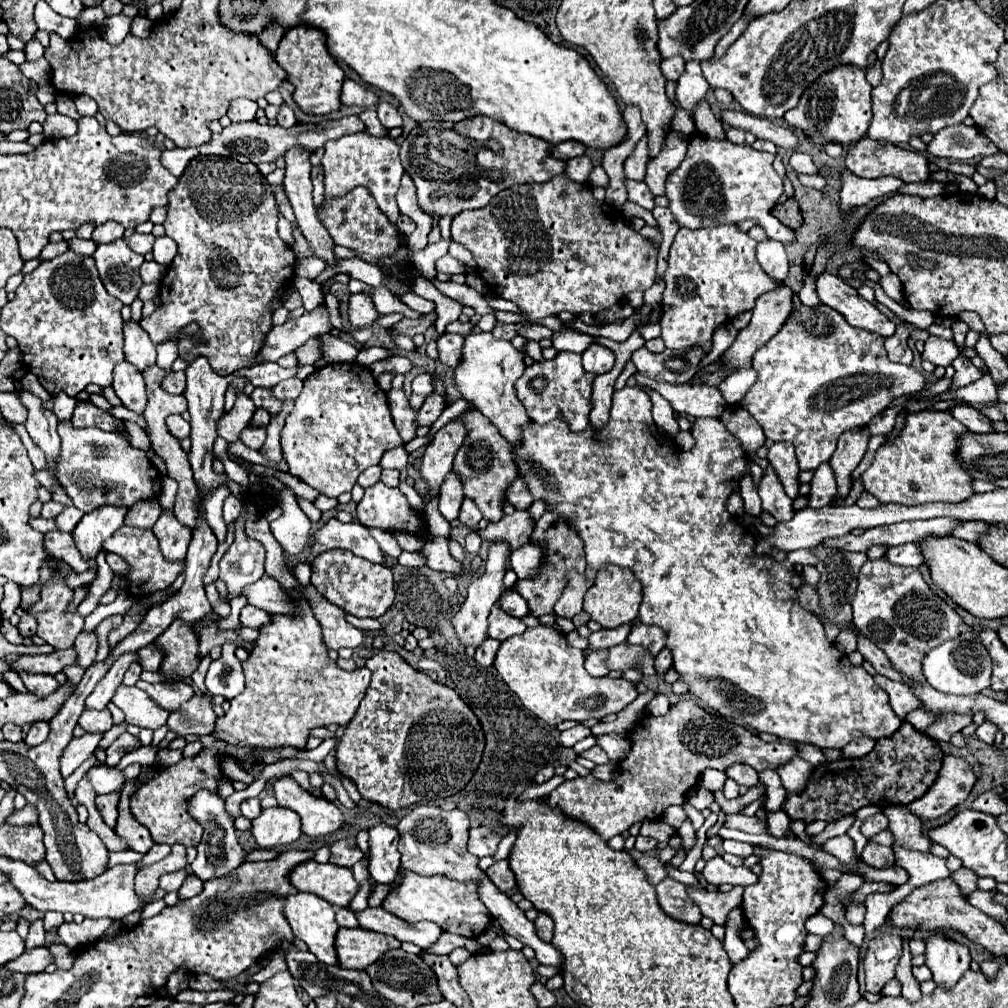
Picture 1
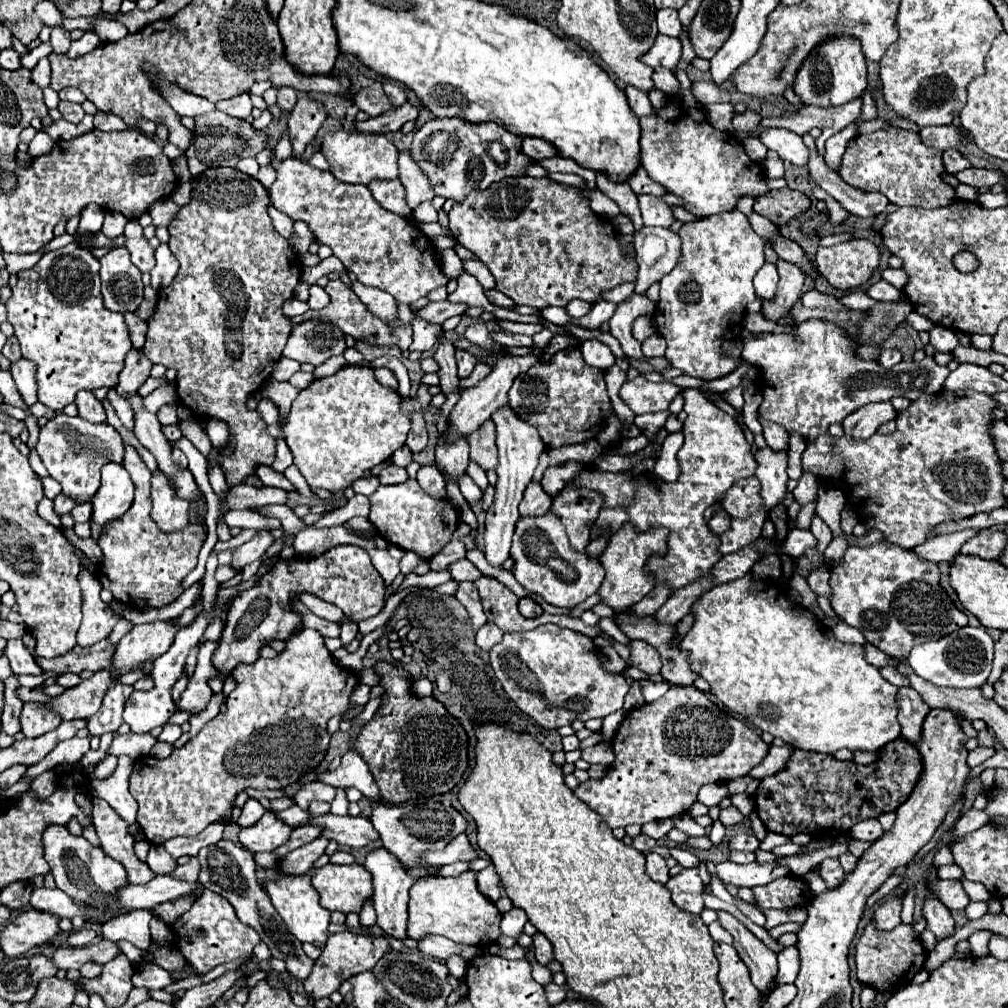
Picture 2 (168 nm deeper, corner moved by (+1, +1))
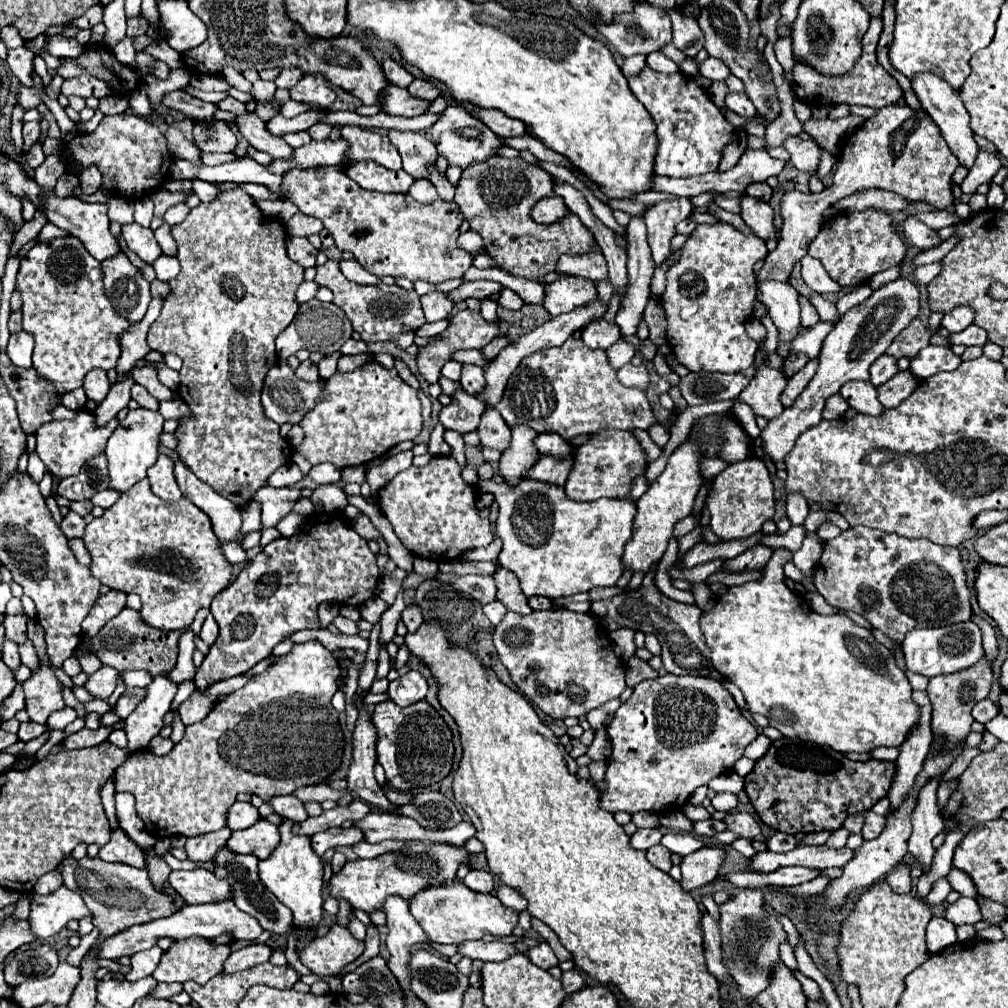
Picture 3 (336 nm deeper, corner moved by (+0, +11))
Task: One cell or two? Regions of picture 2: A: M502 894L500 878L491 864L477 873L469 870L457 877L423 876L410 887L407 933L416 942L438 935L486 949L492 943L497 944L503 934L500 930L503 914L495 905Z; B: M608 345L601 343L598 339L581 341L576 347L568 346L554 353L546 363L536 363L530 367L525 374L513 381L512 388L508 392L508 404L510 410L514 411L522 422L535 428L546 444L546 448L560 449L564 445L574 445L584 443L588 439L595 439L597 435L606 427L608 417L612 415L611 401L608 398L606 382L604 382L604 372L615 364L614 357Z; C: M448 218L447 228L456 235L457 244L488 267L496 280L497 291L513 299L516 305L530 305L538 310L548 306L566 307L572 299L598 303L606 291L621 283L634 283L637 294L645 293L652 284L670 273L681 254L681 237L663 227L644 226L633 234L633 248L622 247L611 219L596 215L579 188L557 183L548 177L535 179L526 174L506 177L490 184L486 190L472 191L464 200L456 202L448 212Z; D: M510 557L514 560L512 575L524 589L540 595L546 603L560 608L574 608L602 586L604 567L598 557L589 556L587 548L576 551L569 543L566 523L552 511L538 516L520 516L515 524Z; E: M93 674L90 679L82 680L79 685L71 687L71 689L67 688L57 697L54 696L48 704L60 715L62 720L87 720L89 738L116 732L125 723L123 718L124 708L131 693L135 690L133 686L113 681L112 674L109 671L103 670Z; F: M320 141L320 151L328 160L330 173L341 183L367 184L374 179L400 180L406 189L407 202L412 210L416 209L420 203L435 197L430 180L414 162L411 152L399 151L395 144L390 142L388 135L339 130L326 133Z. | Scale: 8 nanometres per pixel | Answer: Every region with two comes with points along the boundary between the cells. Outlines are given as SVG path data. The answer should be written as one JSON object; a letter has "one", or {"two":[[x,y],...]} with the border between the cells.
{"A":{"two":[[476,873],[477,889],[489,901],[494,903]]},"B":{"two":[[579,346],[583,359],[603,372]]},"C":{"two":[[633,248],[637,264],[635,284]]},"D":"one","E":{"two":[[114,681],[103,695],[99,709],[86,719]]},"F":{"two":[[399,151],[397,155],[399,179]]}}

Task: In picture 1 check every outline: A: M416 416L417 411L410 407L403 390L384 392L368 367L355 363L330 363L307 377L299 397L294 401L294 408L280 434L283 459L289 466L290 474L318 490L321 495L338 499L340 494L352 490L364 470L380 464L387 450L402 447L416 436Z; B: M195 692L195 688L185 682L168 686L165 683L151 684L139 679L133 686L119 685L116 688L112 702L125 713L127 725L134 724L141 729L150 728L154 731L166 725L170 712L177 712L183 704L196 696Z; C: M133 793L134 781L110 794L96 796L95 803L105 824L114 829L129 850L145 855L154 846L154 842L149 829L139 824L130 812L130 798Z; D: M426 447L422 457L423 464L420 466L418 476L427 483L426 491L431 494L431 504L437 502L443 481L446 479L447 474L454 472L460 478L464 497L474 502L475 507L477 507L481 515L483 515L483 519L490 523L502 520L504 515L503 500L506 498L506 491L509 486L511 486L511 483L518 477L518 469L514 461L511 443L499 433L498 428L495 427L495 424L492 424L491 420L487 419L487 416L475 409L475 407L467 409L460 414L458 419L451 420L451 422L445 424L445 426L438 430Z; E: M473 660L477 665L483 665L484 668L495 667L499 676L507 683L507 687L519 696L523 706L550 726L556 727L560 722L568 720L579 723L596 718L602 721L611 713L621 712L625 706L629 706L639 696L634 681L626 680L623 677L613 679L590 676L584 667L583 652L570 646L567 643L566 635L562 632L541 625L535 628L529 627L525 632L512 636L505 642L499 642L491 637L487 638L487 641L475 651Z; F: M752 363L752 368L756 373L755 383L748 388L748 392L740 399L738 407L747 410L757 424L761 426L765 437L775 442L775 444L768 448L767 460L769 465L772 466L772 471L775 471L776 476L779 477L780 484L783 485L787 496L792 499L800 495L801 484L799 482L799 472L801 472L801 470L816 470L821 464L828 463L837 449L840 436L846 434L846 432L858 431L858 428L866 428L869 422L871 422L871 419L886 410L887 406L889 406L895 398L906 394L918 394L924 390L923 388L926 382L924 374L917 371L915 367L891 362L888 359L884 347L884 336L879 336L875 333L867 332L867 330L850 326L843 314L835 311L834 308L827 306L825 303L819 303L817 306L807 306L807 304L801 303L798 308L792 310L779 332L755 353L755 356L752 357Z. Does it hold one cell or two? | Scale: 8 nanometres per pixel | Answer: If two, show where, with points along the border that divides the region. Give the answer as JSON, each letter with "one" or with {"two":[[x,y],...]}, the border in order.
{"A":{"two":[[386,393],[389,413],[403,444]]},"B":{"two":[[133,685],[142,689],[169,713]]},"C":{"two":[[122,789],[117,804],[117,817],[114,829]]},"D":{"two":[[458,418],[463,424],[465,434],[462,443],[454,453],[451,466],[452,471]]},"E":{"two":[[501,642],[494,657],[494,666]]},"F":{"two":[[775,443],[777,441],[788,441],[794,448],[798,465],[802,469]]}}

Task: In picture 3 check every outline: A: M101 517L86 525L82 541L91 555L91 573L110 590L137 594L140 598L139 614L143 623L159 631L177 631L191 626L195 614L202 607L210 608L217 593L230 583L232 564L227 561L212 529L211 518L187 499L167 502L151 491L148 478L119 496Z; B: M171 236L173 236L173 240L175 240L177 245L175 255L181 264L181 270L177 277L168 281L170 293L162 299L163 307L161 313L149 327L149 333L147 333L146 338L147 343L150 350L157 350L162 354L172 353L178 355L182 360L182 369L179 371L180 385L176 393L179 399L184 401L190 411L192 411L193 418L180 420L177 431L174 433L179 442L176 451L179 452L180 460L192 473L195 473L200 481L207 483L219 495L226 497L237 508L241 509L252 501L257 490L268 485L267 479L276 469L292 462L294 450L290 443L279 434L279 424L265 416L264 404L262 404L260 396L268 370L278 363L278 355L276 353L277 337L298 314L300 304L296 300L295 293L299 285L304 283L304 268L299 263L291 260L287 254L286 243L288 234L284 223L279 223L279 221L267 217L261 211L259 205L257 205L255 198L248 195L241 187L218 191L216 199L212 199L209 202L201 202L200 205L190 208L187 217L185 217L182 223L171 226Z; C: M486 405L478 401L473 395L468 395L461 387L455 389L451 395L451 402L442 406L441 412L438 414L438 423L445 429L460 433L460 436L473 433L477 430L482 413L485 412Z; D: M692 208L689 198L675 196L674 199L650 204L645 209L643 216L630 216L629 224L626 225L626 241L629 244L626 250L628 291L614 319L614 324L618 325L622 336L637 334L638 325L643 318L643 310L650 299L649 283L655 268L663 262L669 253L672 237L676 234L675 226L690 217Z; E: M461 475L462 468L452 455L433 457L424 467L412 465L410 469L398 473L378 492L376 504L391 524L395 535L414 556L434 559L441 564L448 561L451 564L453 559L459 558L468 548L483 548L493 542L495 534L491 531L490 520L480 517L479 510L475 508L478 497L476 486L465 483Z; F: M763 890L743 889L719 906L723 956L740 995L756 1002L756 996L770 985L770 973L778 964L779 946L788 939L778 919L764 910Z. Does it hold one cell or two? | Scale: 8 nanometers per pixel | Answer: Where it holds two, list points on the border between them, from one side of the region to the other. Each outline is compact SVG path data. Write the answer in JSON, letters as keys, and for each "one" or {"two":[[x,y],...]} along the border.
{"A":"one","B":"one","C":"one","D":{"two":[[642,216],[641,218],[646,225],[646,239],[650,247],[651,259],[656,265]]},"E":"one","F":"one"}

